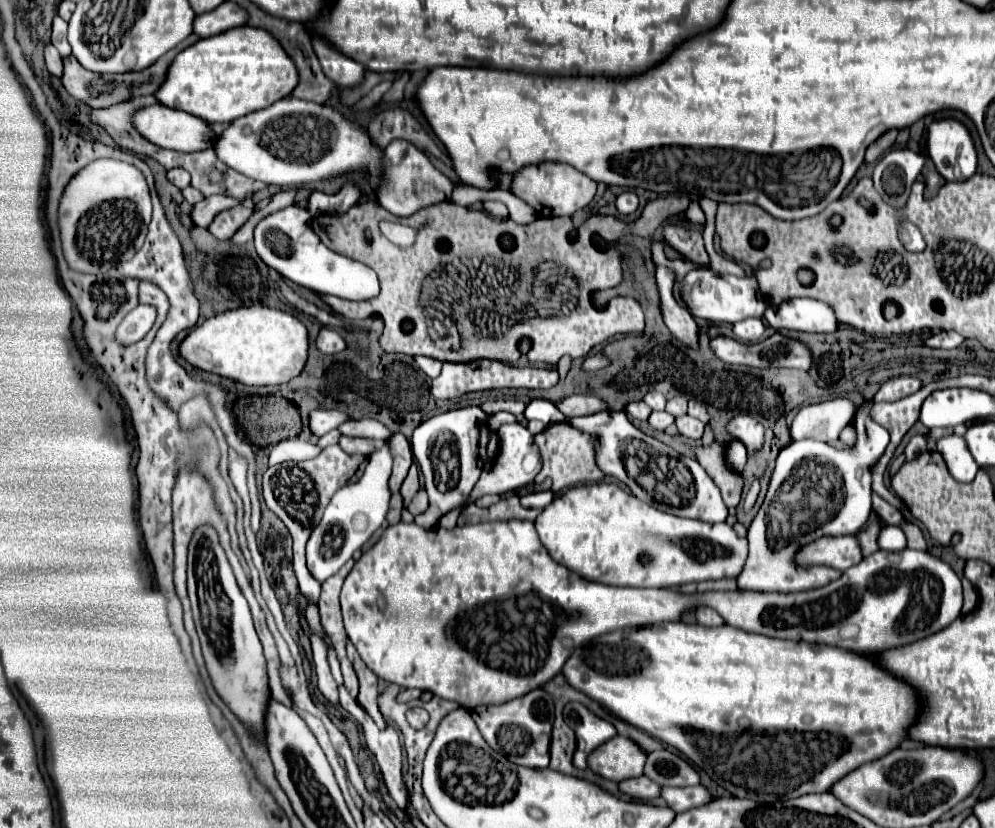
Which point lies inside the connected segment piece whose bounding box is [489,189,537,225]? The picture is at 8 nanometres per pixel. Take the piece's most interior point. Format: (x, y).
(521, 212)

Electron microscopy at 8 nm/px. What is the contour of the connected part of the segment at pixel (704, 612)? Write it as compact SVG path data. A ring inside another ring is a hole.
M697 607L695 609L695 617L697 617L697 623L699 625L705 625L705 627L715 627L715 625L723 625L723 617L713 609L713 607Z

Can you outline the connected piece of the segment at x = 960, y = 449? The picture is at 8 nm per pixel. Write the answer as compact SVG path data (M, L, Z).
M959 435L941 437L937 441L937 451L943 455L947 467L957 467L957 477L963 477L963 483L971 483L977 475L977 461L973 459L967 441Z

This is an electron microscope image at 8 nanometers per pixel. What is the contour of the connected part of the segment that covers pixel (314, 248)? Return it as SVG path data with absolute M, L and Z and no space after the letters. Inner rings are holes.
M297 205L275 211L257 223L255 249L259 257L279 275L315 293L329 293L351 301L371 299L379 293L379 281L375 271L359 261L327 249L311 229L311 215Z

